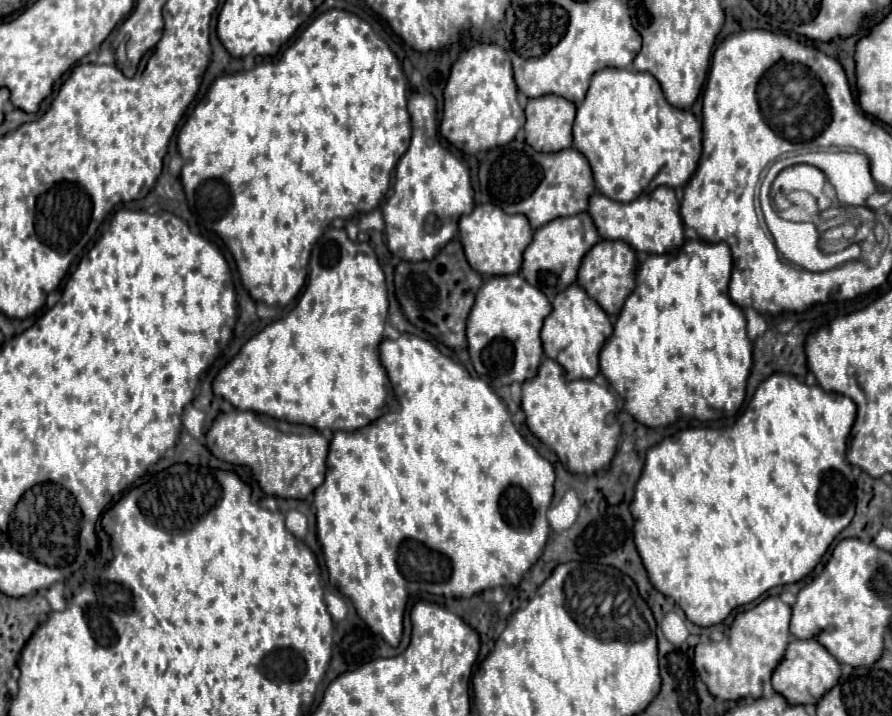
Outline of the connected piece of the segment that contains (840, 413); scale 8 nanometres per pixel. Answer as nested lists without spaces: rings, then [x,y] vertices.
[[[772,373],[768,379],[764,379],[758,385],[748,407],[744,409],[744,413],[736,419],[732,427],[726,427],[726,429],[688,427],[688,429],[676,431],[674,435],[678,437],[666,437],[658,445],[650,447],[646,451],[646,463],[644,463],[642,475],[634,487],[634,499],[630,503],[630,513],[634,517],[634,543],[646,567],[650,583],[660,593],[672,597],[692,623],[700,627],[708,627],[708,625],[716,625],[724,621],[732,609],[754,601],[768,589],[776,585],[796,583],[802,577],[806,577],[822,559],[822,555],[826,553],[834,537],[844,527],[848,527],[848,523],[854,517],[854,505],[856,505],[854,477],[852,477],[852,467],[846,459],[846,441],[848,441],[854,421],[856,421],[856,403],[850,397],[840,395],[840,393],[826,393],[822,387],[806,385],[788,373]]]

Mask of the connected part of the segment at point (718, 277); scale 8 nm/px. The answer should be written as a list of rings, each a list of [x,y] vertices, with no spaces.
[[[688,239],[678,251],[674,253],[662,253],[662,255],[648,255],[646,261],[642,261],[636,269],[636,285],[634,291],[628,295],[618,321],[614,325],[614,333],[606,339],[606,343],[602,345],[600,351],[600,371],[602,375],[608,379],[608,383],[612,385],[612,389],[618,391],[618,395],[622,397],[622,405],[624,409],[642,425],[648,427],[660,427],[660,425],[670,425],[678,419],[700,419],[700,421],[708,421],[708,419],[716,419],[716,417],[734,417],[740,409],[740,405],[744,403],[744,395],[746,395],[746,379],[752,367],[752,341],[748,339],[746,333],[746,317],[744,311],[728,297],[728,281],[732,275],[732,255],[728,245],[724,243],[706,243],[700,239]]]

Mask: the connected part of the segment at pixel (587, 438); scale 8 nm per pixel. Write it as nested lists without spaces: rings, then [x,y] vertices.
[[[546,357],[538,367],[538,375],[522,383],[520,407],[526,415],[528,429],[544,445],[554,449],[570,473],[592,475],[610,465],[620,439],[620,423],[614,417],[618,413],[618,399],[610,387],[598,385],[594,379],[570,381],[562,367]]]

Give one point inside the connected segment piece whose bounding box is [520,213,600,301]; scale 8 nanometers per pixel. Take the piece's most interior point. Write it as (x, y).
(550, 263)

